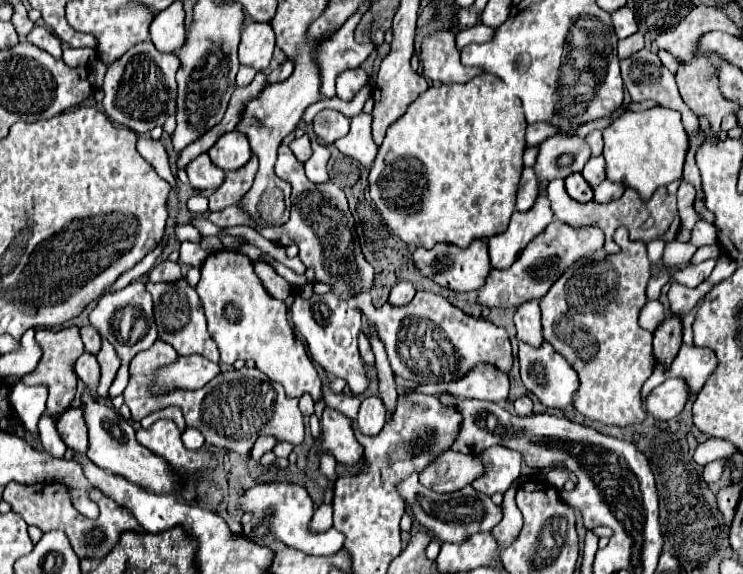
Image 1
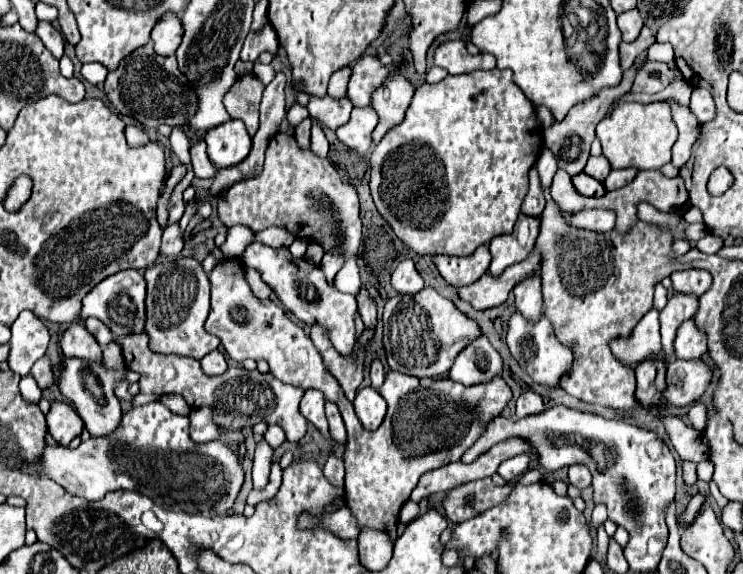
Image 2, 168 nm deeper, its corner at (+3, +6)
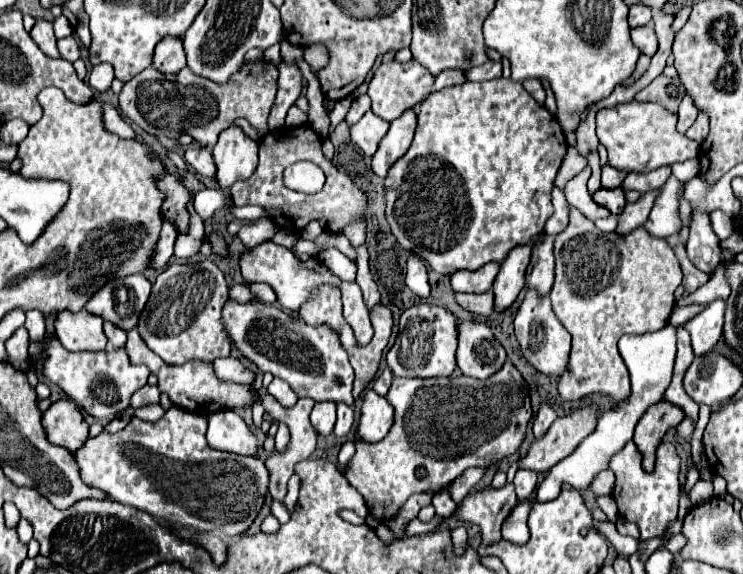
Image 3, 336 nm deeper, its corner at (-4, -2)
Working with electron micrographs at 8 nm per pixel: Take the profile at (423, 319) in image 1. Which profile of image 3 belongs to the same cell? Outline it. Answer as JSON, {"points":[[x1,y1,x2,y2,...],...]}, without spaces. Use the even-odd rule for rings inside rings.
{"points":[[417,304,407,308,399,320,399,336,393,348,387,352,387,364,395,376,415,376,415,378,435,378,449,376,455,370,455,350,457,350,457,330,455,316,435,304]]}

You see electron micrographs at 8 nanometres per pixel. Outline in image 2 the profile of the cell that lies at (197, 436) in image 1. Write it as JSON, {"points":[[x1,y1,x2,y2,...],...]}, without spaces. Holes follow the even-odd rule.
{"points":[[194,408,190,412,190,440,192,442,210,442,218,438,218,426,212,422,210,408]]}

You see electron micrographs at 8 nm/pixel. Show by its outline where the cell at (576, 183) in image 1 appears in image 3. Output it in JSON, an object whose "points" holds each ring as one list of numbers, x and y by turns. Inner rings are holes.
{"points":[[601,188,597,194,593,194,593,200,597,204,605,206,611,214,621,214,625,208,625,192,621,188,617,188,617,190]]}

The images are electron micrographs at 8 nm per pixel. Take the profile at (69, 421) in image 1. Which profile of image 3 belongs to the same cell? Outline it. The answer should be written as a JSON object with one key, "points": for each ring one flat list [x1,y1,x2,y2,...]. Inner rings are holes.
{"points":[[68,399,52,403,43,412,41,424,51,444,63,446,71,452,77,452,89,438,89,424,81,410]]}

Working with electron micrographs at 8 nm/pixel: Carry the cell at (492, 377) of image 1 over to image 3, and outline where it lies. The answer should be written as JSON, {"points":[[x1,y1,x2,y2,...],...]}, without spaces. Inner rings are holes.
{"points":[[457,320,457,366,465,376,489,378,505,362,505,348,495,340,493,330,479,320]]}

